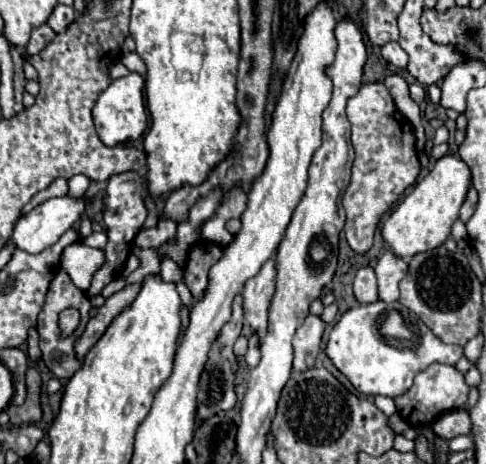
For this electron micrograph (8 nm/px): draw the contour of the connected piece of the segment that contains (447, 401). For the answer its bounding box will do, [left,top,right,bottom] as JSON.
[394,363,470,425]

